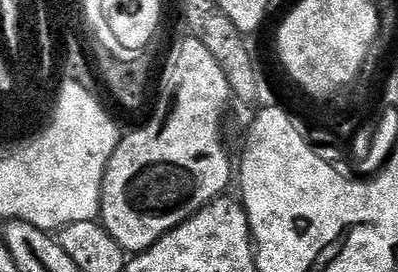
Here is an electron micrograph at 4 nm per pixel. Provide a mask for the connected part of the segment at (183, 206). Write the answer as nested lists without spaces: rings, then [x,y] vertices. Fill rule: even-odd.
[[[191,35],[186,41],[181,41],[173,49],[173,58],[169,61],[169,78],[165,81],[165,93],[169,96],[169,102],[165,105],[165,114],[161,117],[161,122],[153,121],[150,125],[145,125],[142,129],[137,129],[133,134],[122,136],[120,145],[113,152],[113,157],[109,161],[109,167],[105,170],[105,178],[101,184],[101,212],[99,214],[100,224],[119,243],[119,247],[125,250],[126,254],[136,255],[145,252],[153,246],[156,241],[163,235],[167,235],[175,227],[182,225],[187,219],[191,219],[205,205],[210,205],[213,201],[222,196],[221,193],[229,185],[229,180],[234,180],[235,165],[229,162],[229,153],[224,149],[221,143],[221,116],[225,113],[225,108],[231,101],[231,90],[229,77],[225,74],[225,69],[214,55],[212,50],[205,46],[200,36]]]

